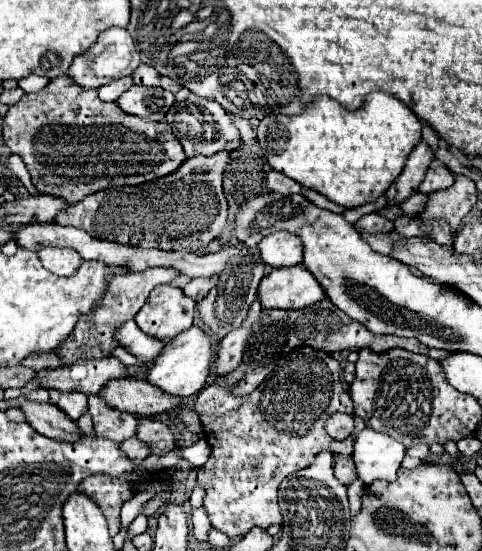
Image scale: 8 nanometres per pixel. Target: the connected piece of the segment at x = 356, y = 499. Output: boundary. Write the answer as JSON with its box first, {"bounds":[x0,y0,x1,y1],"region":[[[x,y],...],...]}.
{"bounds":[349,480,365,516],"region":[[[355,480],[355,482],[349,486],[349,506],[351,506],[351,516],[357,516],[357,512],[361,510],[363,490],[365,490],[365,484],[363,484],[361,480]]]}

